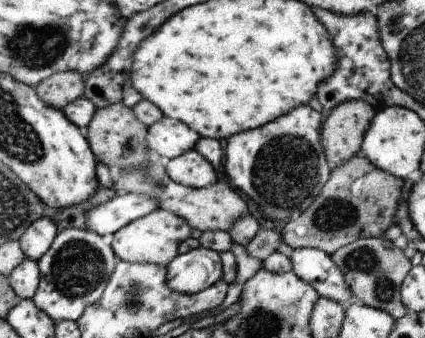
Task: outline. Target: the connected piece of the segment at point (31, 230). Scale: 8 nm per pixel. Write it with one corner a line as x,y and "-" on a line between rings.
39,217
37,221
29,224
17,242
25,258
39,261
39,258
51,247
51,242
58,232
51,219

